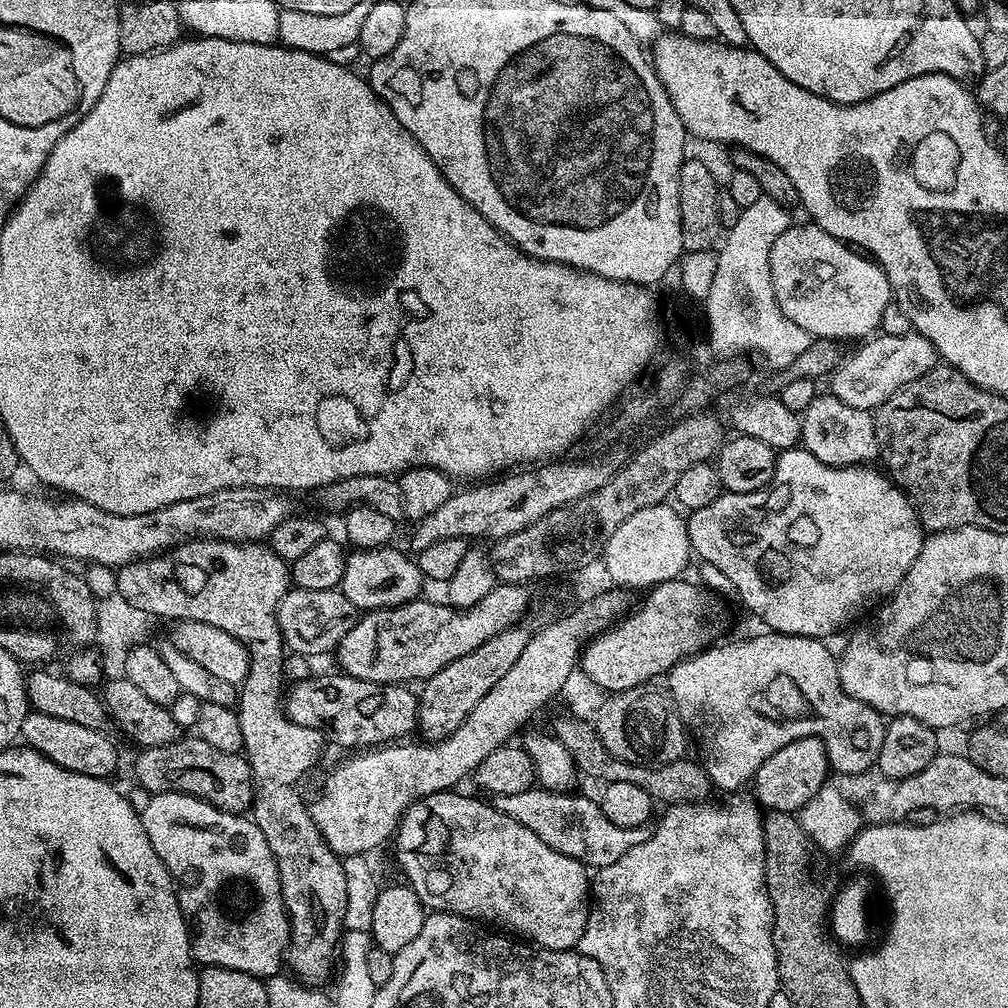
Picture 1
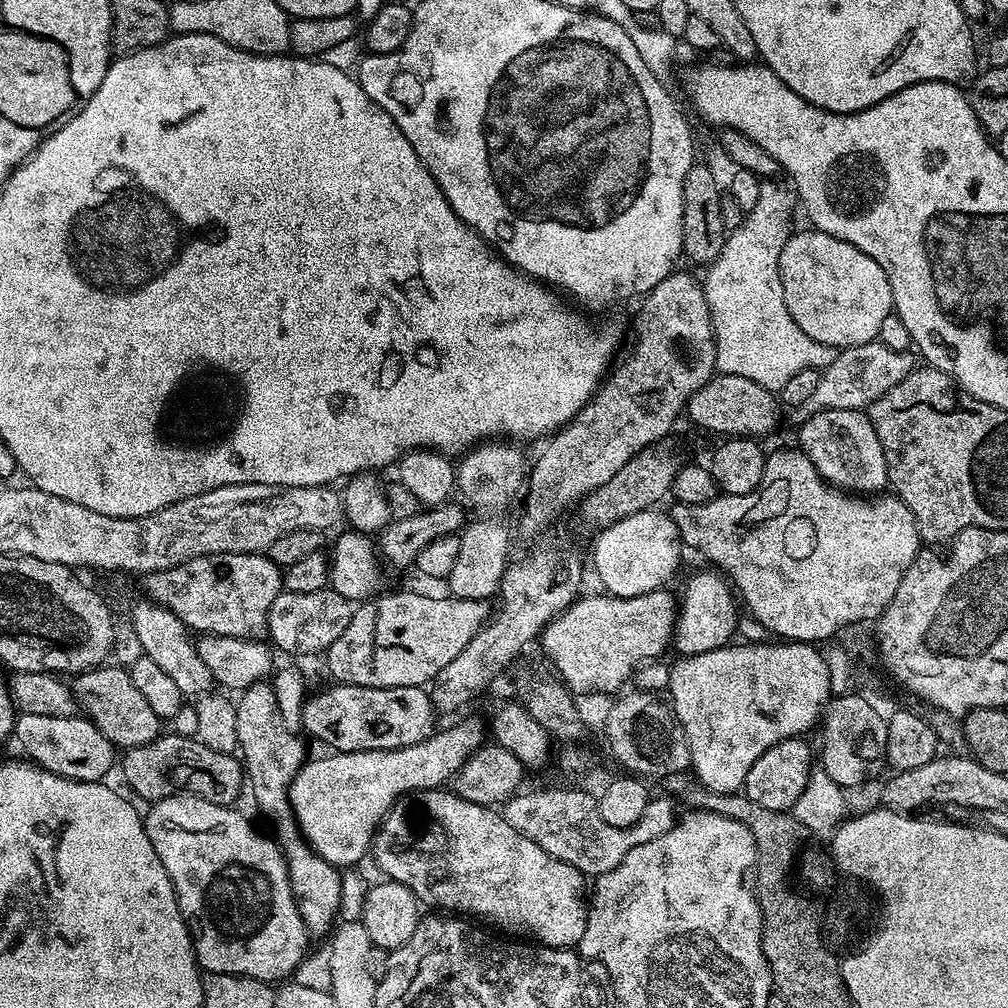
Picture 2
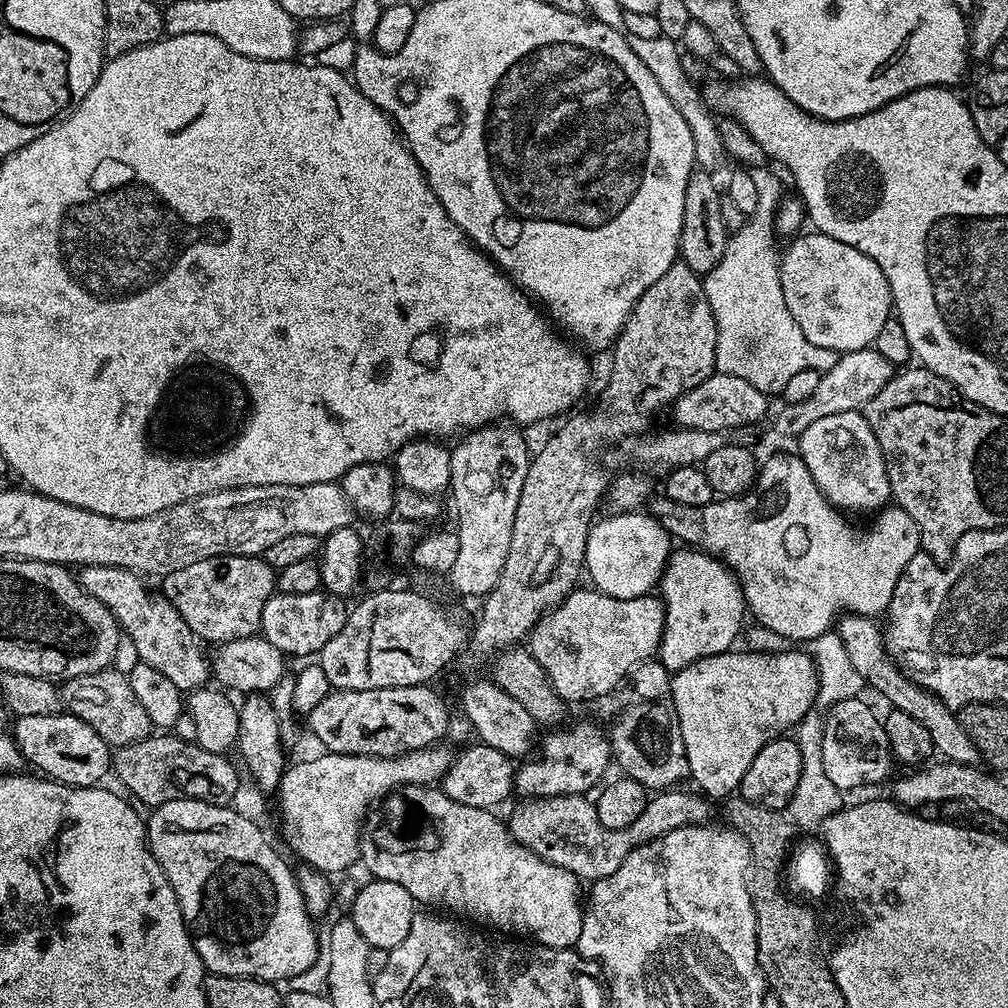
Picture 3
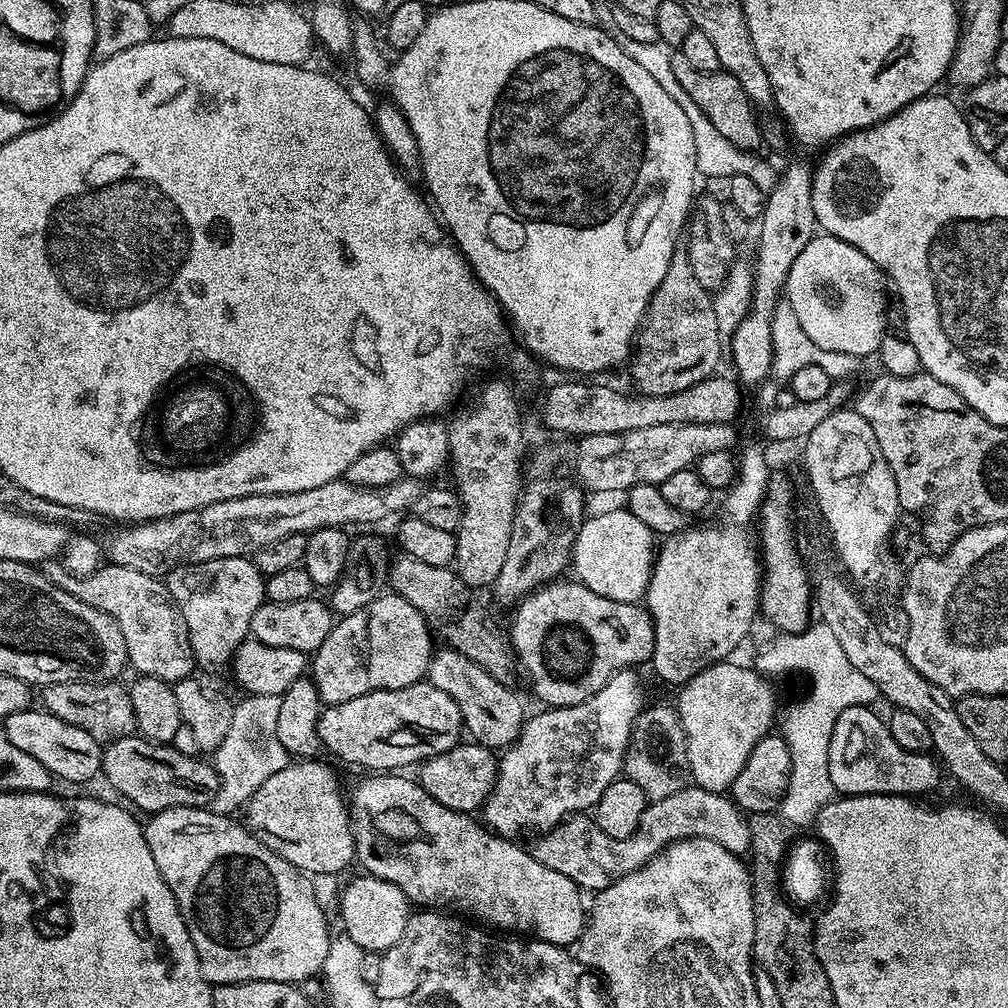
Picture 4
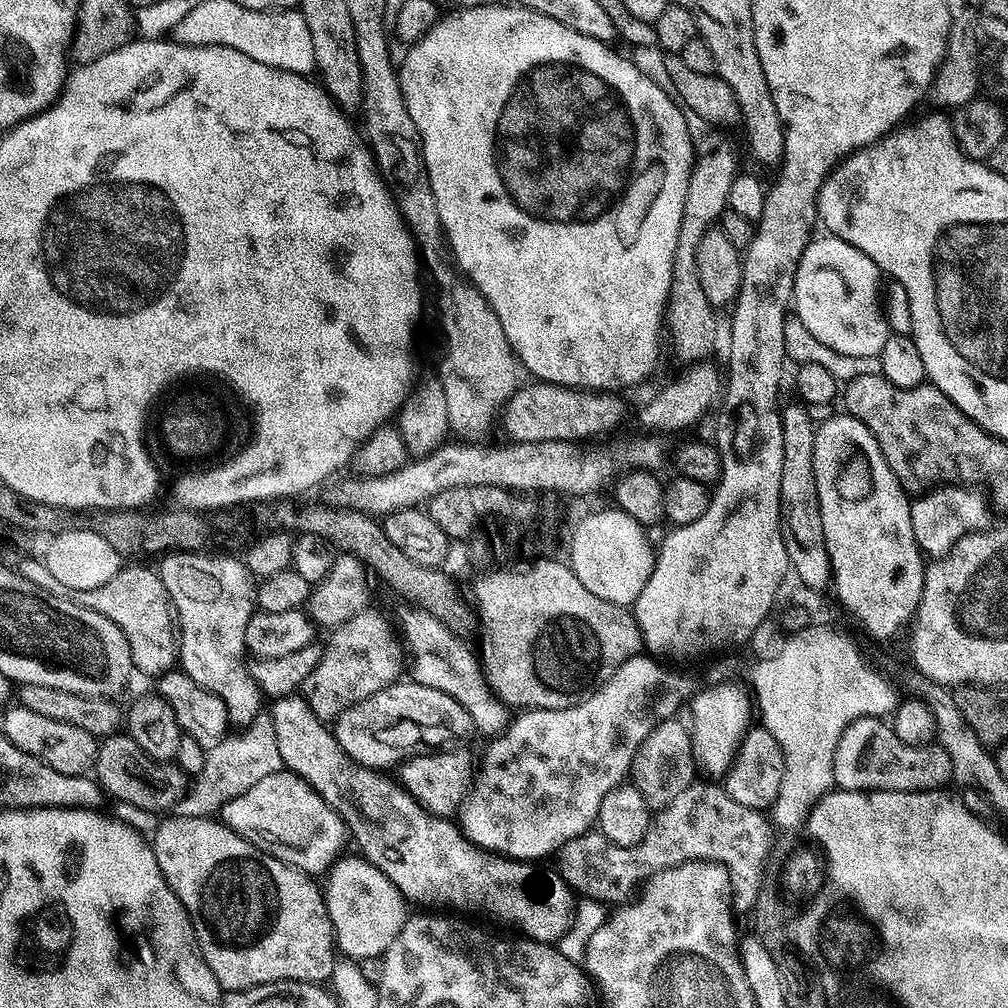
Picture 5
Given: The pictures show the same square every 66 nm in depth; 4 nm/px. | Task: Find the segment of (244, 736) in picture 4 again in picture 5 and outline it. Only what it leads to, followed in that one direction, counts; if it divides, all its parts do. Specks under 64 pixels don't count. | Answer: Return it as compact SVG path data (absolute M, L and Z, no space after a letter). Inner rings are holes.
M254 718L249 721L250 728L237 735L229 733L222 742L206 750L206 762L203 770L196 777L190 793L179 801L177 815L184 817L213 817L222 807L232 801L266 775L281 771L281 755L276 751L276 739L271 719Z

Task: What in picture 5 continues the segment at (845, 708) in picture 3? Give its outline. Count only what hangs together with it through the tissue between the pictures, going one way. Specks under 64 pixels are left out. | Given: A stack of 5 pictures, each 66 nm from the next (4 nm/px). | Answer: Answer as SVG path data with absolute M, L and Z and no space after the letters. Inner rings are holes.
M860 716L856 720L851 720L851 722L844 727L844 733L836 747L834 766L832 769L834 770L834 778L836 779L835 787L846 792L938 792L947 789L949 785L953 783L950 754L946 754L946 750L939 742L927 744L926 746L906 746L902 742L902 738L898 738L898 734L894 734L891 723L885 722L878 716Z

